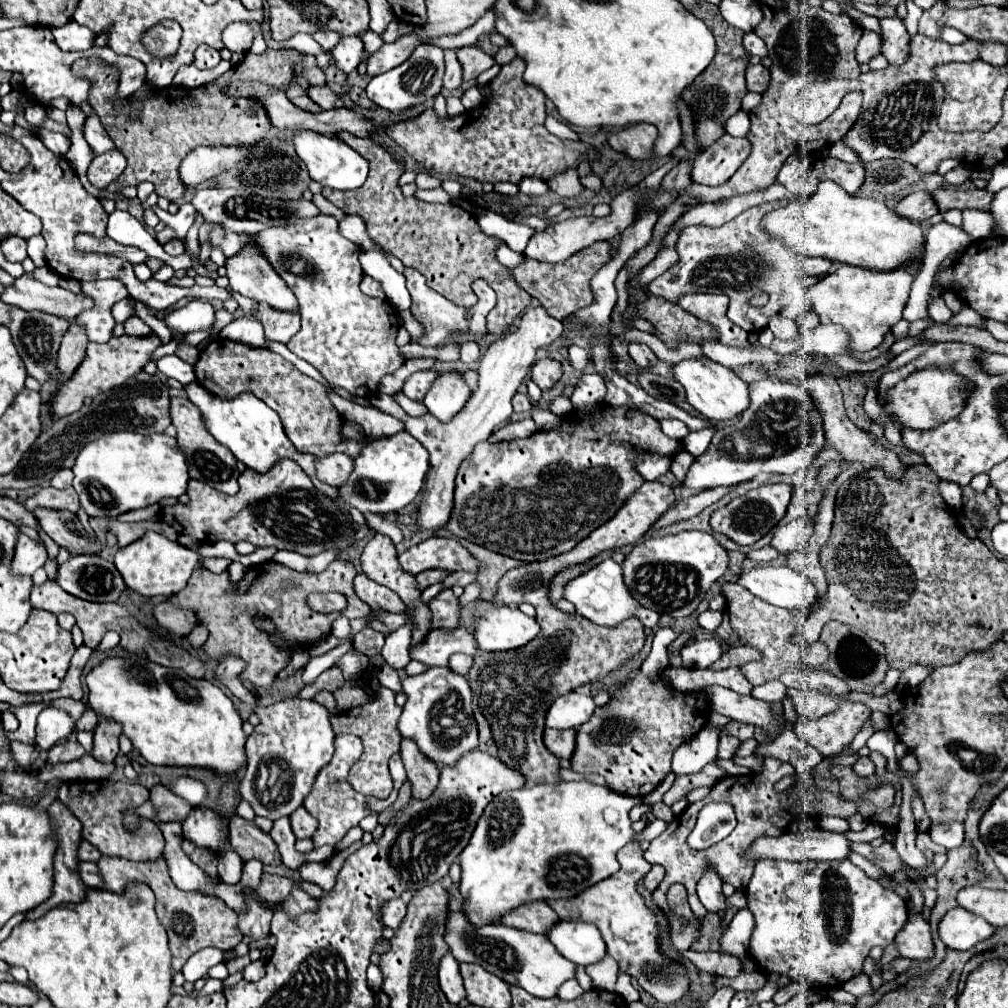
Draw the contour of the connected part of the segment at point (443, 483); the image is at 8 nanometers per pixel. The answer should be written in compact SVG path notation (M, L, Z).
M544 307L528 309L522 315L520 327L514 333L502 335L494 345L488 347L478 367L478 387L476 391L472 391L466 407L454 419L450 419L450 423L442 423L434 419L434 415L430 413L422 417L410 417L390 395L376 395L372 399L372 405L376 409L398 417L406 425L404 429L412 437L416 437L424 445L424 449L430 453L430 471L426 475L426 489L422 493L422 501L420 501L420 509L416 517L416 525L422 537L434 535L438 529L446 525L446 521L450 521L450 513L454 507L454 479L456 479L456 471L460 463L472 453L476 443L488 441L492 431L510 419L512 415L510 401L516 389L520 387L520 383L524 381L528 369L532 367L536 351L544 345L550 345L560 335L562 335L562 323L550 317Z

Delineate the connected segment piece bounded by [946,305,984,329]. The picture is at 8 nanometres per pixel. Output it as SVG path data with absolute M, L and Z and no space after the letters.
M964 305L960 312L954 315L946 325L965 325L976 326L984 329L984 318L982 318L977 312L970 306Z

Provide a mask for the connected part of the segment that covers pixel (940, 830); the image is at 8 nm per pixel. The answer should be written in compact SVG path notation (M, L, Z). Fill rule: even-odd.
M942 823L930 827L930 837L934 843L946 847L948 851L958 849L964 841L964 825L962 823Z

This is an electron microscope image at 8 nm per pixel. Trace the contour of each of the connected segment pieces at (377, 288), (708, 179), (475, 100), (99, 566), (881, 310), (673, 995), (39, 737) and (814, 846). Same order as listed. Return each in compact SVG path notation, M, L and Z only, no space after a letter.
M364 275L360 287L362 287L362 291L364 291L366 295L370 295L370 297L382 297L382 299L386 299L386 295L384 295L384 291L382 291L382 285L380 285L376 279L368 277L368 275Z
M730 135L720 137L706 151L686 151L686 161L692 161L690 177L700 185L722 185L750 155L748 139L736 139Z
M470 87L464 95L462 95L462 105L466 107L466 111L472 111L476 107L482 105L482 95L478 91L478 87Z
M98 555L70 557L58 569L58 585L78 599L96 603L114 603L126 591L114 563Z
M918 263L900 267L892 273L878 273L878 271L866 271L862 267L842 265L836 273L822 277L810 289L812 309L820 317L822 325L836 323L846 329L846 333L850 335L848 341L850 351L854 353L872 351L884 341L884 335L892 329L892 325L902 319L902 311L908 303L910 285L918 275L918 271L920 271Z
M630 843L622 847L618 851L618 861L620 861L620 871L612 875L610 879L604 879L602 883L588 887L586 891L582 891L582 895L574 899L566 899L566 901L554 899L554 901L548 901L548 905L558 913L562 921L594 923L600 929L602 939L606 941L608 955L618 961L620 971L636 979L640 989L650 993L660 1003L674 1005L688 995L690 977L682 963L674 963L660 951L658 921L636 889L638 881L644 879L646 871L650 871L652 865L644 859L638 843Z
M48 707L38 715L38 725L36 725L36 745L42 749L50 749L58 741L66 739L74 731L76 721L72 717L66 719L66 715L56 709Z
M812 829L812 831L800 831L800 833L784 833L780 837L768 837L768 839L756 839L750 849L746 851L748 857L754 861L758 859L786 859L786 861L842 861L848 859L852 853L850 841L844 835L838 833L826 833L822 829Z

